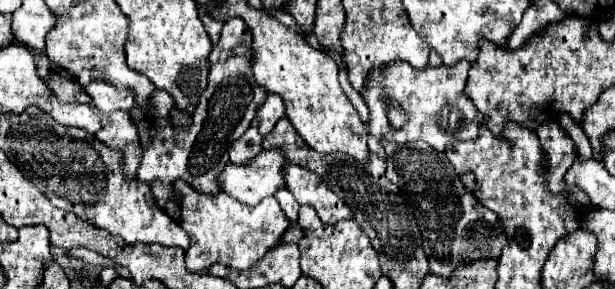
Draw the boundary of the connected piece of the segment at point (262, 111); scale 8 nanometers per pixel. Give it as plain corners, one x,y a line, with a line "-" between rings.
269,93
265,103
259,107
259,111
257,111
257,115
255,115
251,125
257,127
261,135
267,135
283,115
285,115
285,105
283,105
281,97

